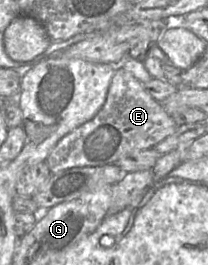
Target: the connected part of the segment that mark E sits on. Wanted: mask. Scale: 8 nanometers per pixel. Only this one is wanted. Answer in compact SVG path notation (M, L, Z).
M118 65L102 108L91 120L62 137L49 153L46 163L52 175L75 167L115 164L129 153L153 148L178 128L161 103L146 92L143 84Z

